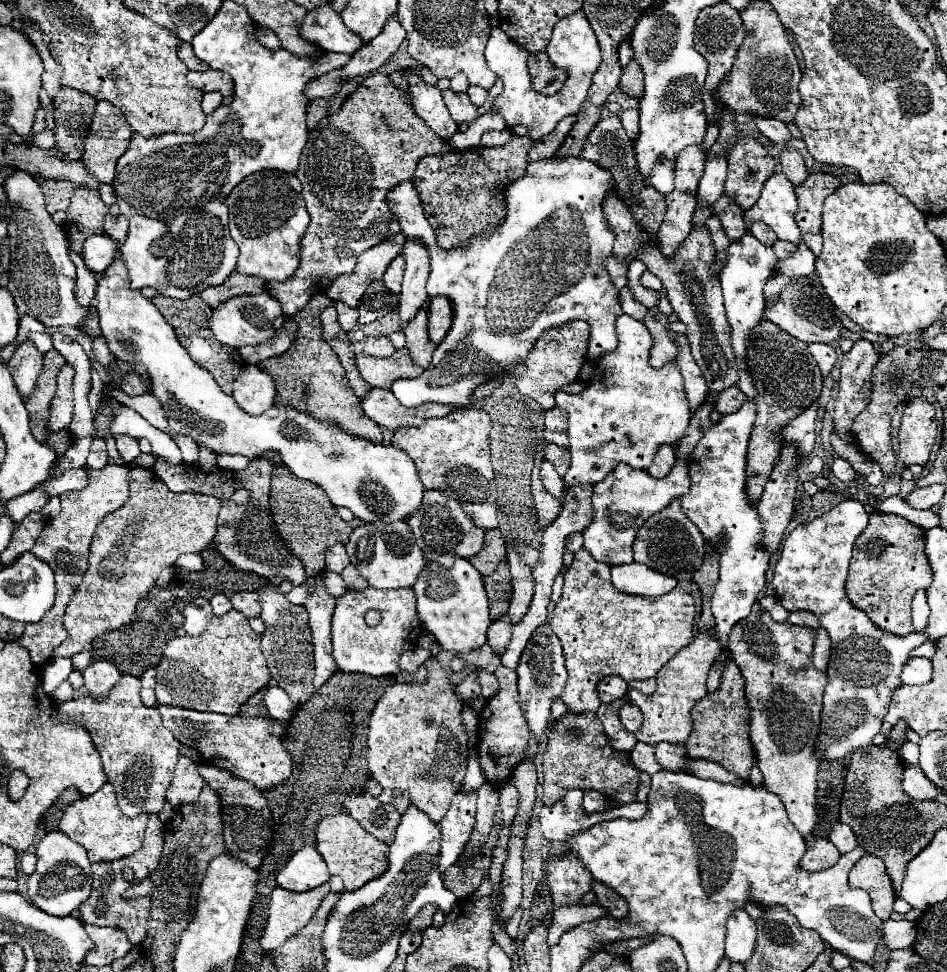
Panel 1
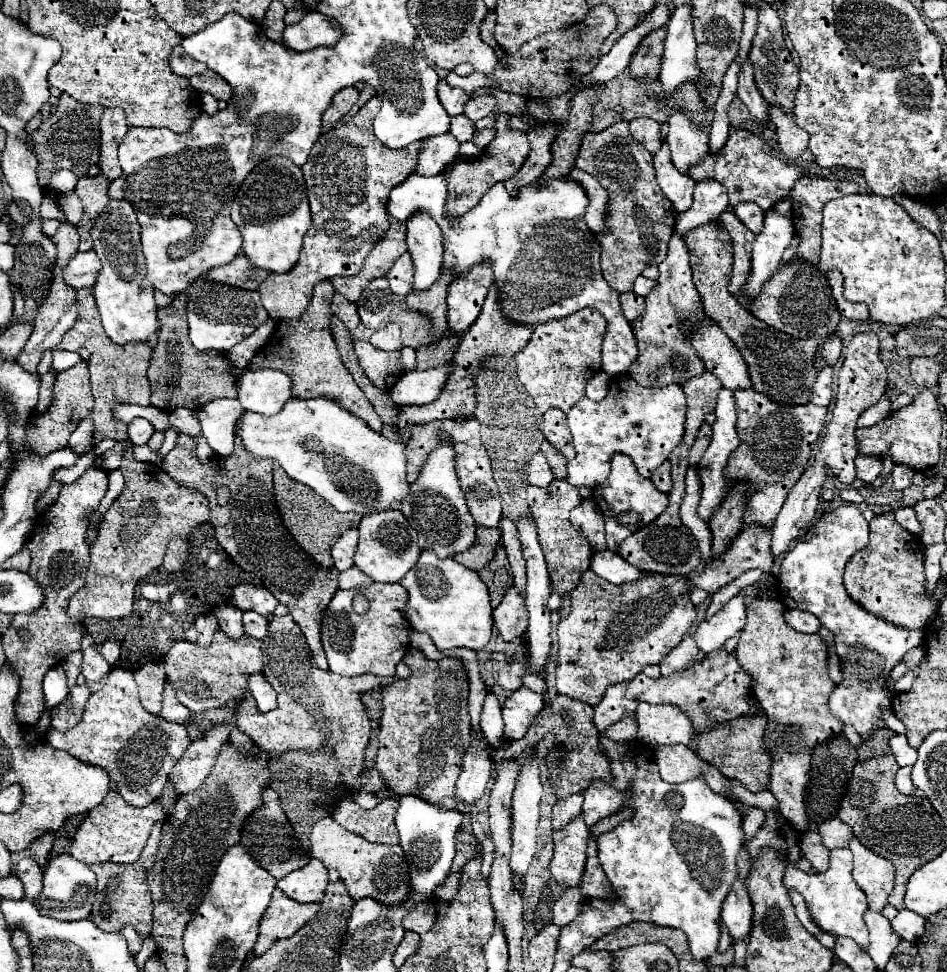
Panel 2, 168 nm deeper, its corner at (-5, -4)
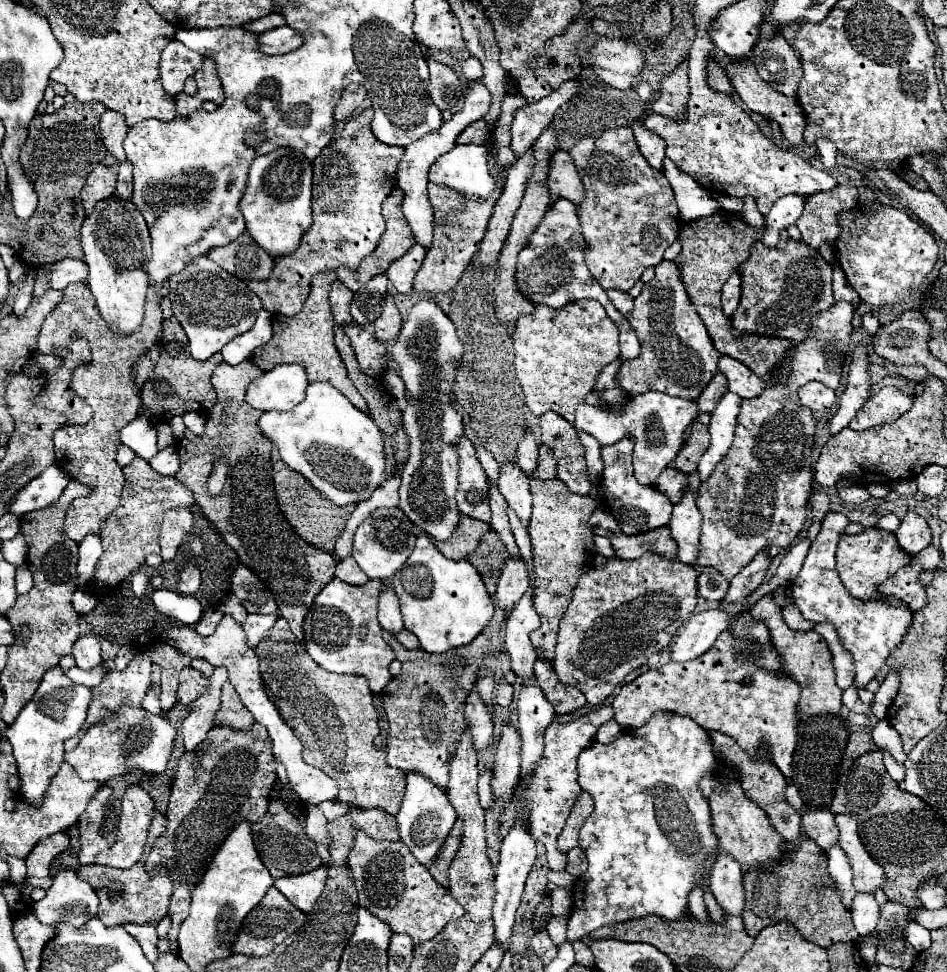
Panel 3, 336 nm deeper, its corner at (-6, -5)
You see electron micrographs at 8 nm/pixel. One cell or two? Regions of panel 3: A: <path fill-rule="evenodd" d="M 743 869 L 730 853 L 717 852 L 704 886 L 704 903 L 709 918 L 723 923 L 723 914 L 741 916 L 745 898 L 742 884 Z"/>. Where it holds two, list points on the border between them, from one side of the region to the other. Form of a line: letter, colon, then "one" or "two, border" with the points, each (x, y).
A: two, border (705, 885), (715, 899), (725, 913)

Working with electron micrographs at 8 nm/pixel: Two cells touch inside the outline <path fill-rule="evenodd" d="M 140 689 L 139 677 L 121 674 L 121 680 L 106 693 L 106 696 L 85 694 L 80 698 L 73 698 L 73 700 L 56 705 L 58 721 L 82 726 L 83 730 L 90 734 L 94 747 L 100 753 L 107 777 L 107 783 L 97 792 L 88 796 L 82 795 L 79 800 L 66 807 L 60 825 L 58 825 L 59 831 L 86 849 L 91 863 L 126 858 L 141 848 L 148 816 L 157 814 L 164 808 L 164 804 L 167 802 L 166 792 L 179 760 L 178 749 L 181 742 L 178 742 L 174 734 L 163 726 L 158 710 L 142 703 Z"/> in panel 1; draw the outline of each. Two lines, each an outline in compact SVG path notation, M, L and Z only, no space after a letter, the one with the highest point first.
M121 674L121 680L106 696L85 694L57 703L55 709L58 721L82 726L90 734L94 747L100 753L107 783L115 789L120 810L130 818L142 813L157 814L164 808L181 745L163 726L158 710L142 703L140 689L139 677Z
M106 783L94 794L82 795L79 800L66 807L58 828L70 840L86 849L91 863L106 862L126 858L141 848L148 816L146 813L135 818L124 815L118 805L114 787Z

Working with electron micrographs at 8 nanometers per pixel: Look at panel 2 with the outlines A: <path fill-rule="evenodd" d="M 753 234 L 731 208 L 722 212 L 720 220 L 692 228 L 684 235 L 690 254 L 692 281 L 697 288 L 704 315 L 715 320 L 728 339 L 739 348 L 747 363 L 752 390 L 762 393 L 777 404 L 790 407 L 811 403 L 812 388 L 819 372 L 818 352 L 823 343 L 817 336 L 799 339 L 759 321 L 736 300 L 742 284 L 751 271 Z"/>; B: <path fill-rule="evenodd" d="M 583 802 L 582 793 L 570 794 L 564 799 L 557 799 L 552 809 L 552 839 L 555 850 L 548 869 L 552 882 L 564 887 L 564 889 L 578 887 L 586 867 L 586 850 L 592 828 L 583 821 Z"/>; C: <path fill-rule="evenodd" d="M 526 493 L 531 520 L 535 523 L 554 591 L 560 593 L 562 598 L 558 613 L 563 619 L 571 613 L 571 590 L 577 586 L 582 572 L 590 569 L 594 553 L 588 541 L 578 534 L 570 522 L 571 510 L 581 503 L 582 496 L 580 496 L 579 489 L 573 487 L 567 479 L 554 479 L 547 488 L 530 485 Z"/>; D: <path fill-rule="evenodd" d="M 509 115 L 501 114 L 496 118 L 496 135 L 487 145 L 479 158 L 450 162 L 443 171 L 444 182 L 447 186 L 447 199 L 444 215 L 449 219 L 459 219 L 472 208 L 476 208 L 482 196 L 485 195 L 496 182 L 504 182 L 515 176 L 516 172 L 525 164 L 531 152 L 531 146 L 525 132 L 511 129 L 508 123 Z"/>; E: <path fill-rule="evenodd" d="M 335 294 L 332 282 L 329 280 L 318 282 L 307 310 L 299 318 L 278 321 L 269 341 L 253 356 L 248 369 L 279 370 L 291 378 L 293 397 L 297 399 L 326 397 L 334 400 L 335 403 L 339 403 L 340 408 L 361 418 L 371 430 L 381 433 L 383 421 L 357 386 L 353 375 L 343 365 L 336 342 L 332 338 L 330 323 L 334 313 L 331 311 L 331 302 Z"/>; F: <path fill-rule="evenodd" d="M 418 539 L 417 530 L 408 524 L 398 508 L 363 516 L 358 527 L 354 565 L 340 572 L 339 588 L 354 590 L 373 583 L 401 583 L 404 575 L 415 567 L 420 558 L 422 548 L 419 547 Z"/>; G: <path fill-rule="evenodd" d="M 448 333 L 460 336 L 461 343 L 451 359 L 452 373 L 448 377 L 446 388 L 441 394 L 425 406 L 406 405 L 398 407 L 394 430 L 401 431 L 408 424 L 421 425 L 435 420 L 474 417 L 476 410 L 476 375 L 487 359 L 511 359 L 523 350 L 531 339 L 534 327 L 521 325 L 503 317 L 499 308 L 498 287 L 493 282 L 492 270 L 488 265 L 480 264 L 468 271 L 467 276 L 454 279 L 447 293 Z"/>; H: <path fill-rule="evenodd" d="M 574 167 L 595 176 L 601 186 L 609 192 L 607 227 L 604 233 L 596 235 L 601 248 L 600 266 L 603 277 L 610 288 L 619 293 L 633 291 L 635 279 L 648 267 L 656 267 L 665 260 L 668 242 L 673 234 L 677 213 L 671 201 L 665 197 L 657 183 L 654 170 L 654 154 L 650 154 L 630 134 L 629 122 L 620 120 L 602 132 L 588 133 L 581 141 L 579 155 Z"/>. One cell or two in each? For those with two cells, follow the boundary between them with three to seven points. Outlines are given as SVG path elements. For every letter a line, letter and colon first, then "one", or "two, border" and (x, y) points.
A: two, border (720, 220), (719, 222), (731, 239), (733, 261), (730, 281), (727, 287), (735, 297)
B: two, border (581, 815), (577, 815), (561, 829), (553, 831)
C: one
D: one
E: one
F: two, border (353, 565), (356, 565), (373, 582)
G: two, border (493, 282), (484, 297), (478, 316), (460, 336)
H: one

